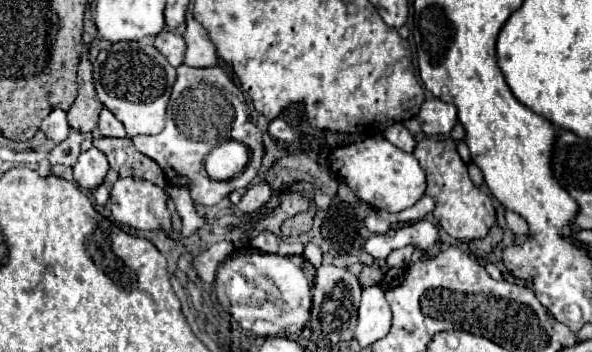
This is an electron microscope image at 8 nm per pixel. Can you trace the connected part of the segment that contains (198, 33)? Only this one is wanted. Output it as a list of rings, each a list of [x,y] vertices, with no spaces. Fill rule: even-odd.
[[[193,18],[187,20],[187,28],[183,34],[185,42],[187,42],[187,50],[185,50],[185,64],[193,66],[193,68],[209,68],[209,66],[217,66],[217,48],[215,44],[209,40],[207,30]]]

